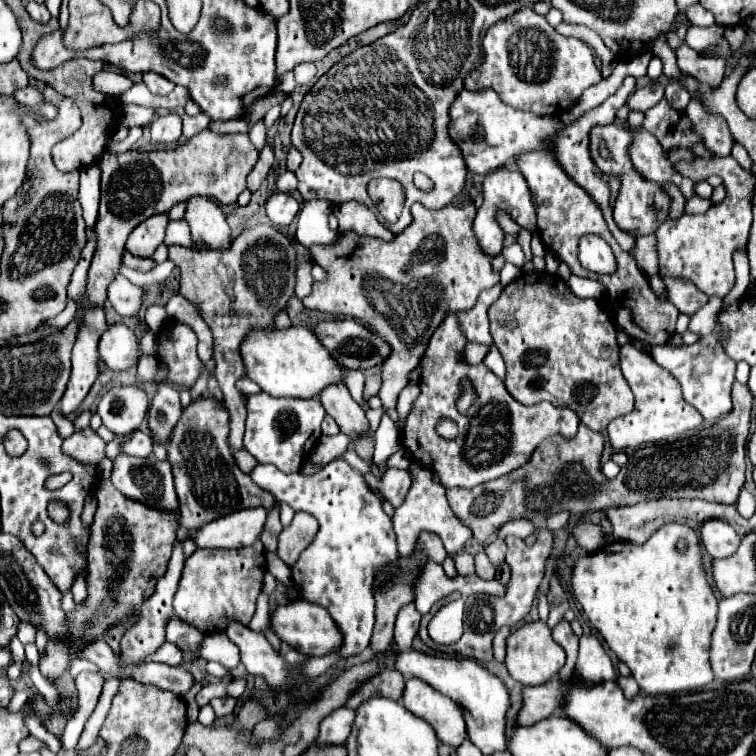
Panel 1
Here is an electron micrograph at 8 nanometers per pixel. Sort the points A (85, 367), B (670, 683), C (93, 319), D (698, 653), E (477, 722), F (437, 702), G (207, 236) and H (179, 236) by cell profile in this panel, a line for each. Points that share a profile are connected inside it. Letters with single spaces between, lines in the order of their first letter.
A C
B D
E
F
G
H

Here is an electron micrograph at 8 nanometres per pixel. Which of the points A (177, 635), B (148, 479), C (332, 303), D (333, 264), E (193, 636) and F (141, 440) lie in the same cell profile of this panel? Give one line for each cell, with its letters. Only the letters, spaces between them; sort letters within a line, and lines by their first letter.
A E
B
C D
F

